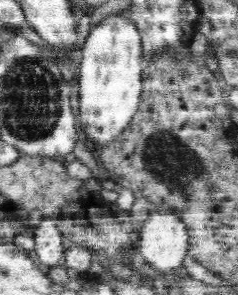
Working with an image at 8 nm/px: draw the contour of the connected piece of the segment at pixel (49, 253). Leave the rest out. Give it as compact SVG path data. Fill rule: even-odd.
M52 217L42 218L40 224L34 227L35 251L40 263L48 267L61 264L64 247L62 247L63 233L57 228Z

